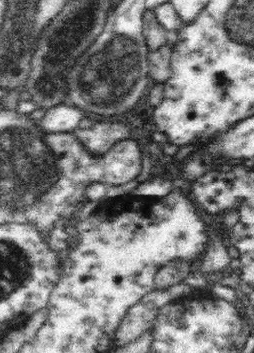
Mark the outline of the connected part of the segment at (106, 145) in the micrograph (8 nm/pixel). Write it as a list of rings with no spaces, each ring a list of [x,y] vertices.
[[[106,121],[96,122],[87,129],[77,128],[72,133],[93,158],[102,156],[117,140],[132,136],[126,124]]]

